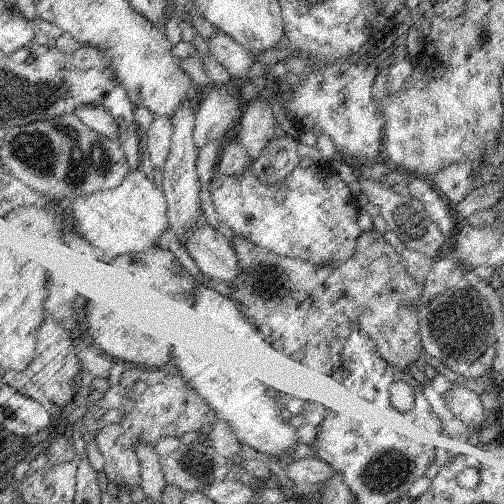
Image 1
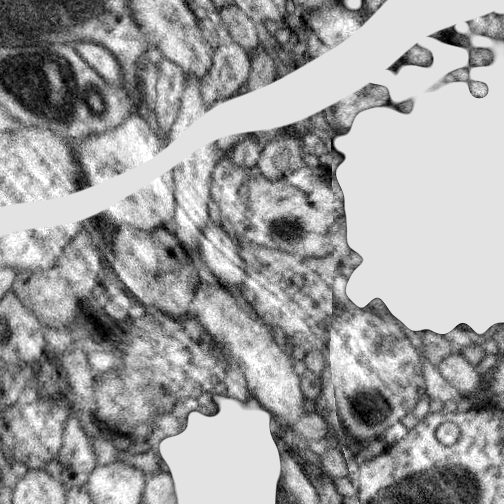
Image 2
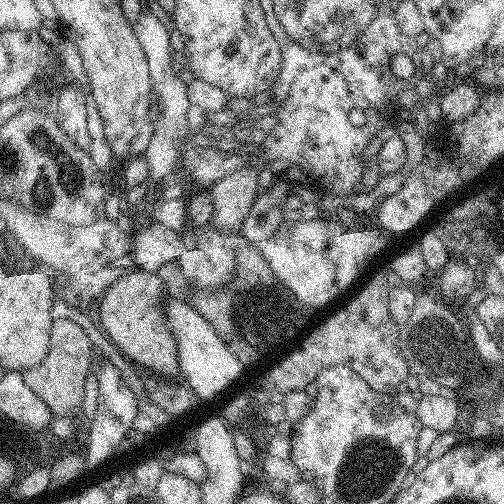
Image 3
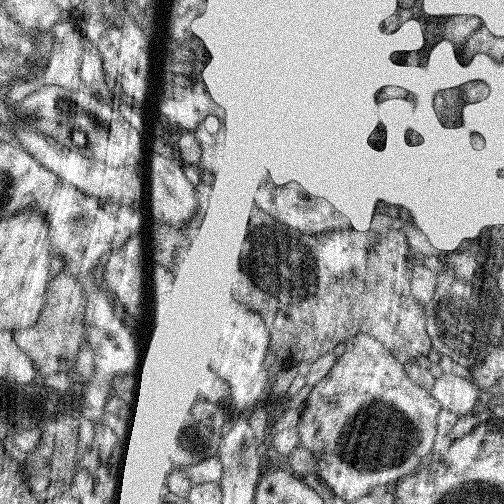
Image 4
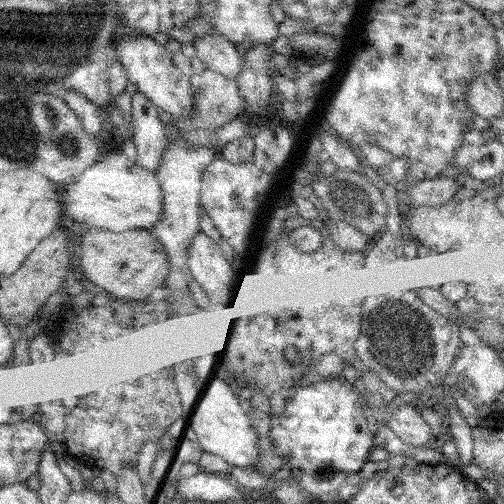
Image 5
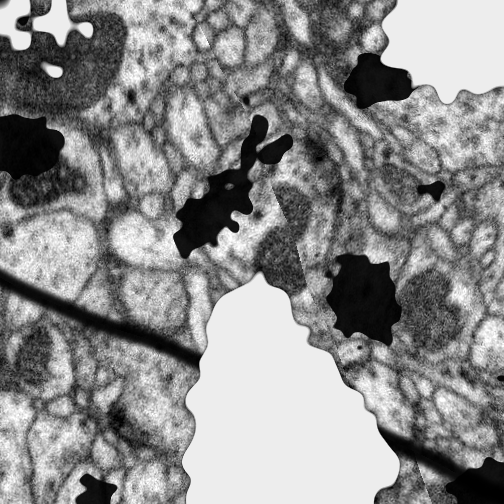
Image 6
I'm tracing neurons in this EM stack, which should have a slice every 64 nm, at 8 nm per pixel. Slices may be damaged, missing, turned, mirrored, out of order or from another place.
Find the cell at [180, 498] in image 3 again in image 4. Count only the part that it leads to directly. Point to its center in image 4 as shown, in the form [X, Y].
[208, 499]

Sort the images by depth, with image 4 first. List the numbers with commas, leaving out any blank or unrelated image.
4, 3, 1, 2, 5, 6

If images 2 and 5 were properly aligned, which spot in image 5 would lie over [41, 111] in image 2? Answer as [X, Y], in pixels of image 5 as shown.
[21, 156]

